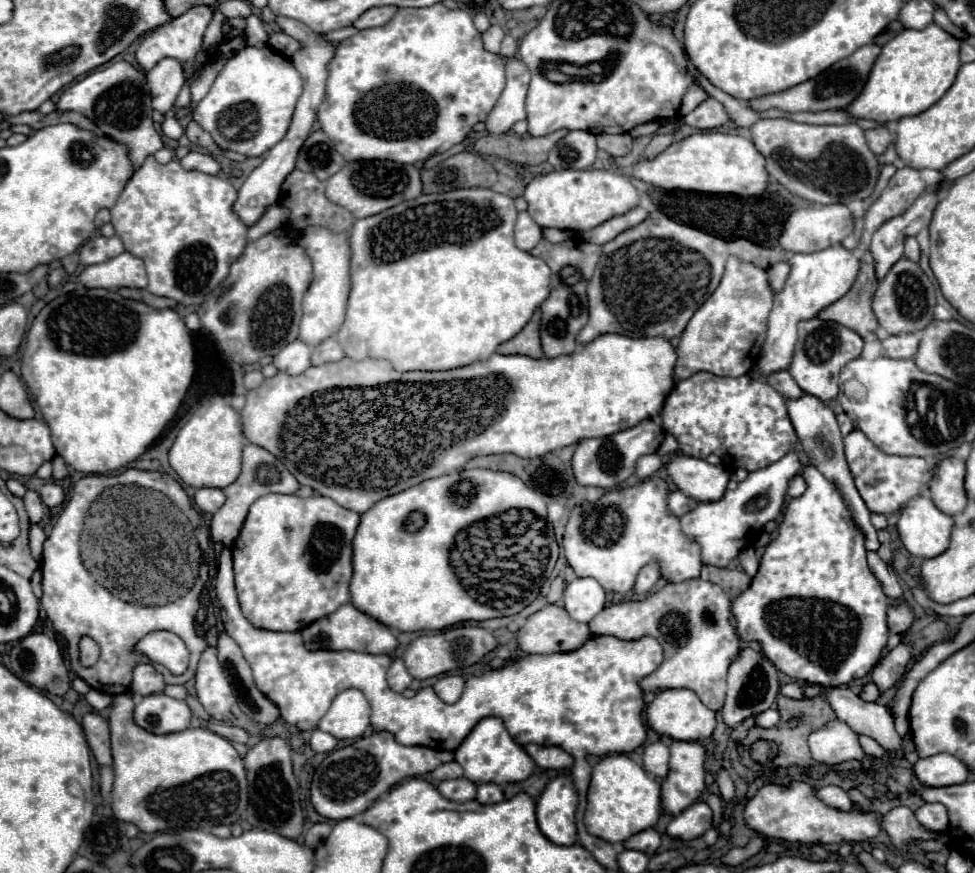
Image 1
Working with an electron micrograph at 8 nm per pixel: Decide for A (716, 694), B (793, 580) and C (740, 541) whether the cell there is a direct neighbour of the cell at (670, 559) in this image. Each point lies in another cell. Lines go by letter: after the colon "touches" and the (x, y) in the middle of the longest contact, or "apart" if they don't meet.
A: touches (682, 580)
B: apart
C: touches (691, 540)

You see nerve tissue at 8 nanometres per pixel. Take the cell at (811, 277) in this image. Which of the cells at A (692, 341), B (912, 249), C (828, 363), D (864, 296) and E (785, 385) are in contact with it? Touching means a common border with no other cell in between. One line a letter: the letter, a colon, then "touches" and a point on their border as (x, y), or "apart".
A: touches (766, 328)
B: apart
C: touches (796, 338)
D: touches (846, 292)
E: touches (775, 372)

